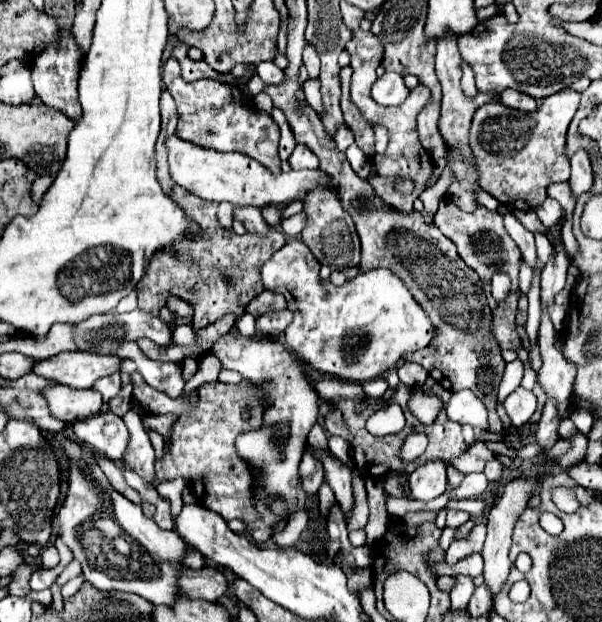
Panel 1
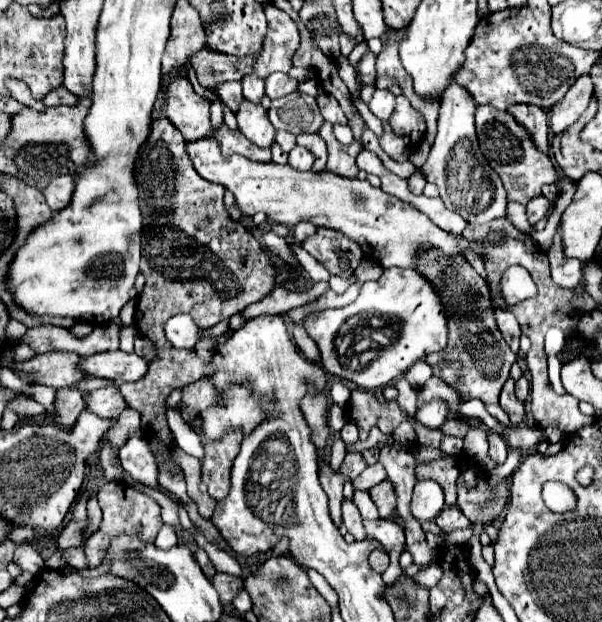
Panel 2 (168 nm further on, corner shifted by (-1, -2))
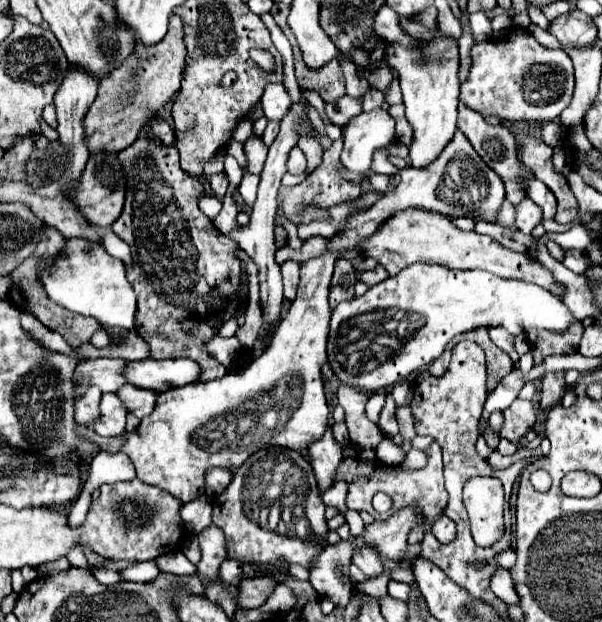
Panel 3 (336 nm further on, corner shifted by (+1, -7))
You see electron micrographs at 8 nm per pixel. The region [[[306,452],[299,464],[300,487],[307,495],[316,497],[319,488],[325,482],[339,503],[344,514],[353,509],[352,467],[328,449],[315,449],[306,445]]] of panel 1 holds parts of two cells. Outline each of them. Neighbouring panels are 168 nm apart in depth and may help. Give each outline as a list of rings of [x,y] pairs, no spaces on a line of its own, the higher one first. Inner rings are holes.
[[[309,444],[305,449],[324,466],[324,482],[333,491],[342,512],[349,514],[349,511],[353,509],[352,467],[348,465],[348,462],[340,461],[328,449],[315,449]]]
[[[305,452],[302,455],[301,462],[299,464],[299,478],[300,487],[307,495],[316,497],[319,488],[324,483],[324,469],[323,465],[310,453]]]

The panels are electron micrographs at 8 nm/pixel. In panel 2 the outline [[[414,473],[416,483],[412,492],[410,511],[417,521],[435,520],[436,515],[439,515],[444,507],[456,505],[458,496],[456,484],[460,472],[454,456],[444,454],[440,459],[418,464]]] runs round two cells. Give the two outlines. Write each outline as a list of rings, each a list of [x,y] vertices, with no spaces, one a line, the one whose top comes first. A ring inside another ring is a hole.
[[[444,454],[440,459],[418,464],[414,473],[416,480],[436,481],[443,489],[445,505],[456,505],[458,496],[456,484],[460,472],[454,456]]]
[[[416,480],[410,502],[411,515],[417,521],[435,520],[446,507],[441,486],[433,480]]]

